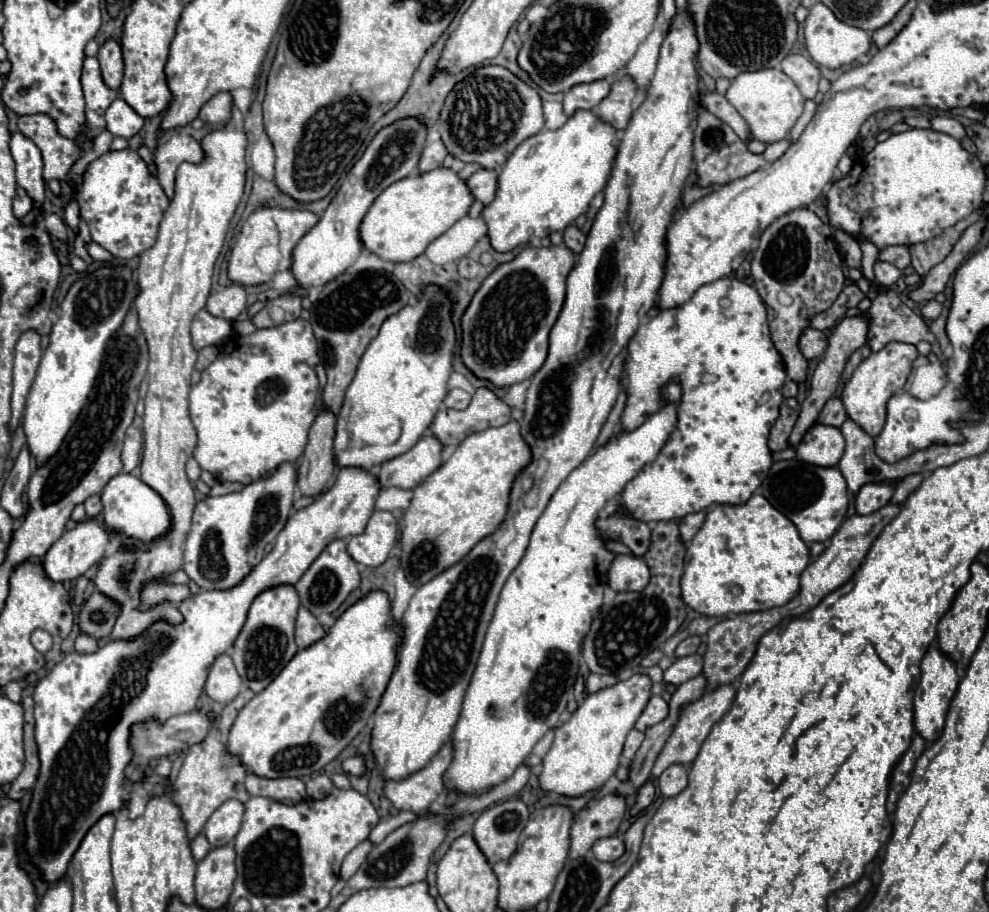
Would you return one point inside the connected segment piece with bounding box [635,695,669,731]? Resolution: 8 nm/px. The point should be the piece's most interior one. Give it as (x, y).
(657, 709)

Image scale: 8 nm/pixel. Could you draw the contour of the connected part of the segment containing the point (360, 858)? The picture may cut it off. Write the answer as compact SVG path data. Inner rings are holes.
M363 841L363 843L359 843L359 847L355 847L347 857L345 857L345 861L343 861L343 867L341 867L341 873L339 873L339 877L341 879L349 879L349 877L353 877L353 873L361 867L361 863L365 861L365 857L367 857L367 853L371 851L371 843L369 841Z

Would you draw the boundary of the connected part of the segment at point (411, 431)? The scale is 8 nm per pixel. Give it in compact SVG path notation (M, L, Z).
M425 287L423 297L415 307L403 307L399 315L391 315L383 325L379 335L369 343L363 353L357 375L345 393L343 407L337 415L335 427L335 465L343 467L359 467L369 471L377 463L391 461L405 451L409 451L419 437L431 425L439 403L447 395L447 379L451 373L451 357L455 347L455 329L451 323L451 301L441 287Z

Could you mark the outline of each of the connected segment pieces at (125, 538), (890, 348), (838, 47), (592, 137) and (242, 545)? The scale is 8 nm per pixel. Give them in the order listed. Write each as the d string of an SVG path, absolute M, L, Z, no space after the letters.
M133 473L115 475L101 491L101 499L103 499L103 525L109 533L121 539L125 551L135 551L137 541L153 543L155 539L171 531L173 521L167 503L163 501L163 497L159 497L155 489L151 489Z
M887 343L887 347L883 347L881 351L871 353L867 359L863 359L863 363L853 371L851 379L845 383L845 387L841 391L841 401L847 411L847 417L853 419L871 437L877 437L881 433L885 417L887 417L887 401L897 391L903 389L903 385L911 373L911 363L915 361L917 355L919 353L917 353L915 345Z
M815 3L809 11L809 17L805 19L805 47L817 65L827 69L839 69L857 61L859 55L865 55L871 43L869 43L867 31L835 19L829 7L825 7L823 3Z
M577 111L569 121L557 131L539 131L537 135L525 139L507 159L507 163L499 169L497 175L497 193L495 199L485 205L481 217L487 225L487 235L495 251L507 253L513 251L521 243L529 243L531 237L549 237L555 231L563 231L569 227L579 215L589 209L591 199L605 187L611 161L617 153L613 147L615 129L603 121L599 121L591 111Z
M283 463L271 477L249 483L239 493L223 497L207 497L197 503L193 513L193 525L185 541L183 571L203 591L209 589L233 589L237 587L253 567L257 567L265 555L265 545L279 535L287 523L287 507L293 505L295 465Z

